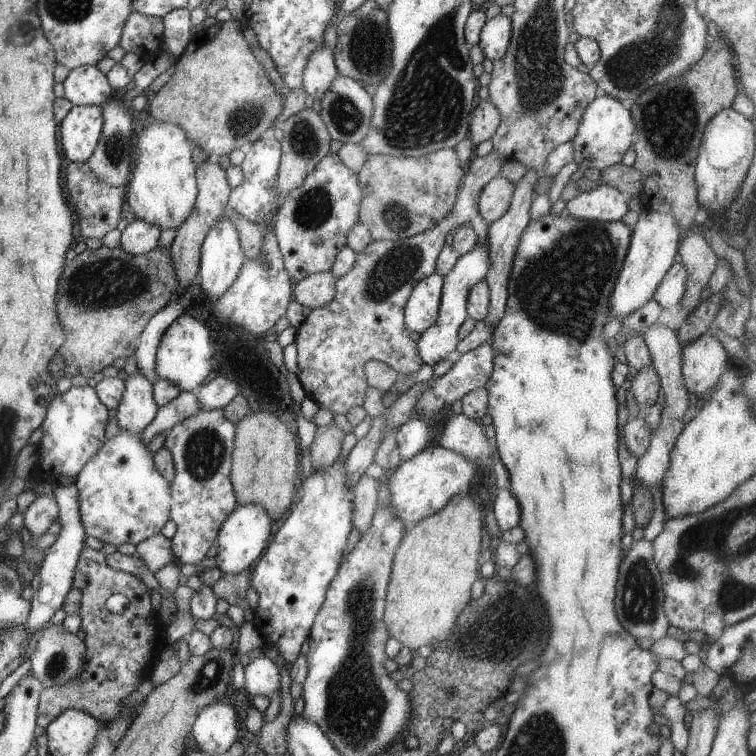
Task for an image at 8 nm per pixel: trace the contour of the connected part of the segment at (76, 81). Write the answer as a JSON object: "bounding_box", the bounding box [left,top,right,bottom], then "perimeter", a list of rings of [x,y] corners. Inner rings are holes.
{"bounding_box":[62,65,111,106],"perimeter":[[[95,65],[77,66],[69,70],[62,86],[65,100],[73,106],[101,105],[111,96],[105,74]]]}

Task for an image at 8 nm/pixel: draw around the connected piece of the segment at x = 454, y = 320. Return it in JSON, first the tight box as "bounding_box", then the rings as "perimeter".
{"bounding_box":[416,242,489,367],"perimeter":[[[478,242],[469,252],[459,255],[453,268],[443,277],[441,300],[439,301],[439,310],[437,311],[437,320],[433,326],[429,326],[425,332],[419,335],[416,342],[417,352],[421,357],[423,364],[432,367],[439,360],[455,356],[455,350],[459,338],[457,336],[458,328],[467,318],[466,304],[467,294],[473,284],[477,284],[481,278],[485,278],[489,270],[489,256],[487,256],[487,242],[479,244]]]}

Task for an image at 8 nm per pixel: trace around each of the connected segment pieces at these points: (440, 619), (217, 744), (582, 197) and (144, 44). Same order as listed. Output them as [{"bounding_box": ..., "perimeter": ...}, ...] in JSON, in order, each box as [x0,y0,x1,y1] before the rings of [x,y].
[{"bounding_box":[382,495,483,653],"perimeter":[[[467,495],[453,496],[435,514],[406,527],[393,555],[382,616],[389,635],[401,642],[403,647],[415,653],[419,646],[432,645],[435,641],[445,638],[449,628],[455,624],[457,616],[463,610],[463,604],[467,604],[469,594],[475,590],[480,580],[477,558],[481,548],[483,526],[477,503]]]},{"bounding_box":[190,700,236,754],"perimeter":[[[229,700],[213,702],[201,708],[195,717],[190,734],[201,752],[221,754],[236,739],[235,712],[229,703]]]},{"bounding_box":[565,184,628,222],"perimeter":[[[598,184],[593,190],[583,192],[565,203],[565,215],[575,220],[597,222],[619,221],[627,212],[628,195],[621,194],[613,186]]]},{"bounding_box":[118,11,163,52],"perimeter":[[[132,11],[123,27],[118,46],[126,52],[140,52],[145,48],[160,48],[163,32],[162,18]]]}]

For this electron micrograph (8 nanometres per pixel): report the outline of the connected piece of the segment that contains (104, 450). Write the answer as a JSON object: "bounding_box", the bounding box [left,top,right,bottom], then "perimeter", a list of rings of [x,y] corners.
{"bounding_box":[74,430,170,546],"perimeter":[[[118,430],[113,438],[103,439],[103,444],[87,460],[87,464],[81,468],[81,472],[77,474],[74,481],[78,490],[81,524],[87,537],[93,536],[113,546],[125,543],[136,545],[147,536],[160,532],[161,526],[170,519],[170,484],[167,484],[163,476],[155,470],[151,452],[147,444],[141,442],[139,434],[129,434],[127,430]]]}

